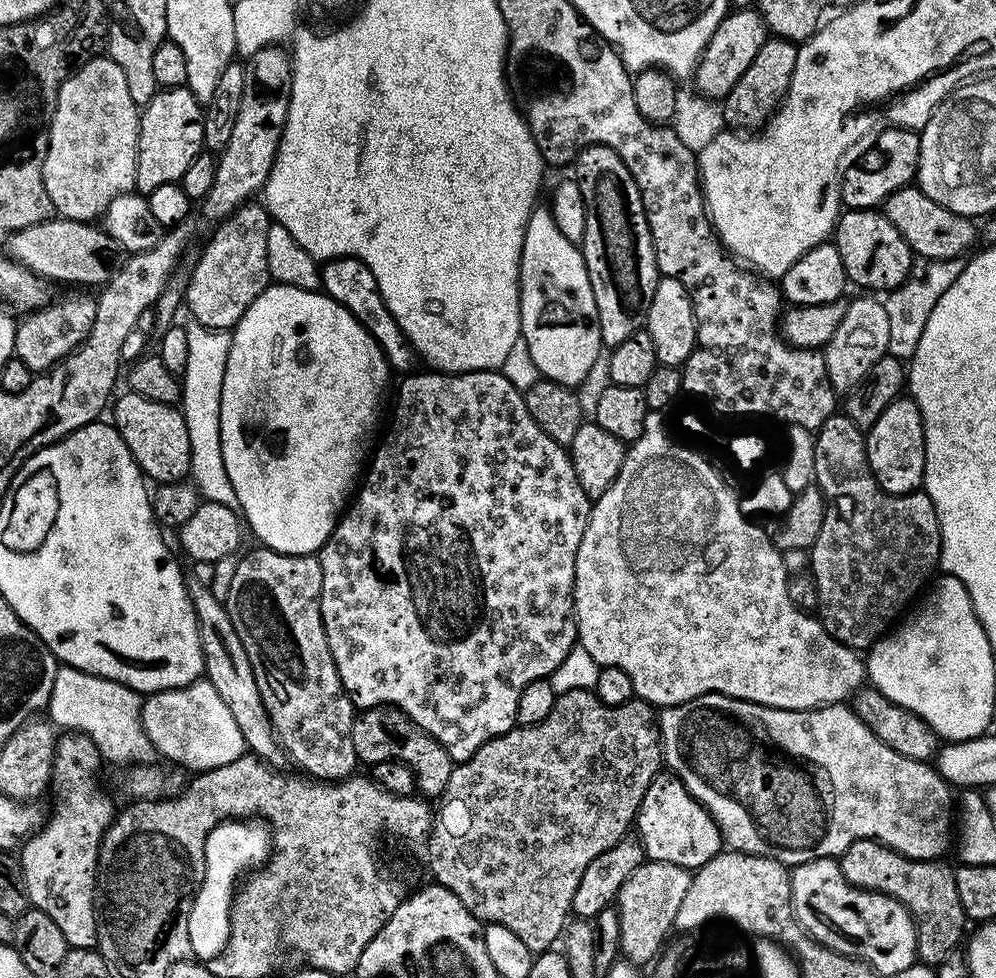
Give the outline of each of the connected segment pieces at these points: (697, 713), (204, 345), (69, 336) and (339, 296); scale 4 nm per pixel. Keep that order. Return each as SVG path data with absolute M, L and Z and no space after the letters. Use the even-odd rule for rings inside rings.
M707 692L685 704L677 704L675 708L663 709L659 713L658 723L667 771L678 777L686 786L688 793L714 818L714 822L720 827L723 843L731 851L769 856L779 864L795 866L827 856L838 858L855 840L876 840L911 860L935 860L943 857L948 843L951 840L953 843L954 796L952 800L953 789L948 781L942 779L931 763L911 760L898 754L898 750L890 750L890 746L886 746L886 742L878 739L870 730L870 726L861 722L858 714L853 712L847 703L826 704L822 708L812 708L809 712L799 712L762 706L717 692Z
M192 322L187 325L187 361L182 374L182 395L178 401L184 413L186 434L190 434L191 483L204 500L218 502L227 508L239 509L238 494L226 475L222 462L222 434L220 407L222 406L222 378L226 378L226 358L232 341L231 331L207 328Z
M76 290L73 296L64 296L53 299L52 303L44 308L40 308L36 312L29 312L17 323L16 333L14 334L14 355L22 358L22 362L26 362L26 366L30 366L30 370L34 374L48 371L53 368L59 360L65 360L79 344L83 344L87 340L90 330L94 326L94 318L96 317L96 300L88 297L84 290Z
M339 256L333 260L325 260L320 264L320 288L325 296L338 302L346 310L350 310L350 314L354 314L354 318L358 318L358 322L384 351L389 369L396 371L397 368L400 374L404 374L413 367L413 365L411 366L412 360L414 361L412 345L408 343L404 331L400 329L398 322L390 314L390 310L378 290L378 282L374 282L374 274L370 274L370 266L366 266L353 256Z

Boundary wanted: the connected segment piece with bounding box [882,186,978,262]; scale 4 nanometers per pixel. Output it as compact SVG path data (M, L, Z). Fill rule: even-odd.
M917 186L900 188L882 205L885 216L898 226L898 234L906 238L917 257L925 256L925 261L952 259L963 256L967 248L977 243L977 225L962 214L952 213L944 206L940 206L934 199L928 198ZM973 224L973 225L972 225Z

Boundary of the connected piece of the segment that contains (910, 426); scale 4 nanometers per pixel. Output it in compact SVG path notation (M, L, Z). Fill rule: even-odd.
M901 394L882 414L878 422L866 430L864 453L878 486L886 494L905 496L921 491L926 470L926 430L922 410L911 395Z

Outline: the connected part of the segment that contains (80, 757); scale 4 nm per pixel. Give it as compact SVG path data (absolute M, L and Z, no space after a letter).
M65 731L63 734L57 735L56 749L54 750L54 766L52 767L52 782L50 785L51 791L53 793L56 791L56 809L53 812L49 811L47 813L44 823L27 840L23 841L22 847L18 852L20 865L22 866L22 878L26 878L26 894L28 895L29 905L38 910L42 910L42 914L47 914L58 925L58 930L62 930L62 938L66 938L69 949L95 949L96 939L98 938L98 922L96 921L96 869L101 867L100 843L118 811L117 805L112 805L111 798L96 785L96 775L100 772L100 764L102 765L102 757L98 749L96 749L96 743L86 734Z

